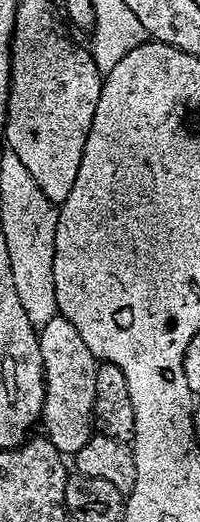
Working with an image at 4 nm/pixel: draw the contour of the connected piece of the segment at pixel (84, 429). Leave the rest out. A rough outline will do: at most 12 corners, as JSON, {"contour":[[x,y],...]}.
{"contour":[[65,317],[39,330],[46,440],[94,435],[98,362]]}

